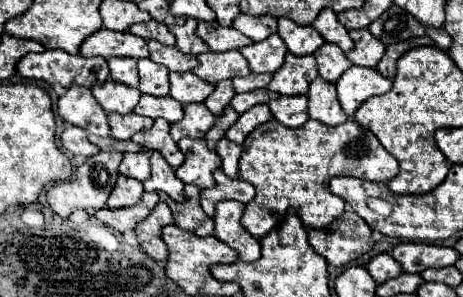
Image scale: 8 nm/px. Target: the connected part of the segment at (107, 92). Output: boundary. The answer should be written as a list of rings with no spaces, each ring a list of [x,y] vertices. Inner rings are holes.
[[[105,81],[103,85],[91,87],[91,91],[107,113],[115,111],[115,113],[121,113],[121,115],[131,113],[133,107],[137,105],[139,97],[141,97],[139,89],[127,87],[123,83],[115,83],[115,81]]]

